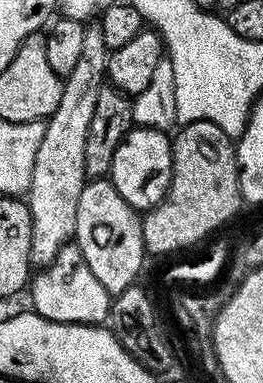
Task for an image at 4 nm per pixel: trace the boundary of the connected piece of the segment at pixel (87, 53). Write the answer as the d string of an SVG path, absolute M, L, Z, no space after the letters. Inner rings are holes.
M90 21L85 24L84 50L76 69L64 77L60 105L56 113L45 120L46 132L36 155L36 165L28 192L30 216L34 222L32 237L33 258L49 265L59 251L75 238L76 219L80 195L86 188L86 148L90 146L90 126L96 105L103 98L102 82L108 79L108 49L104 45L102 24Z

